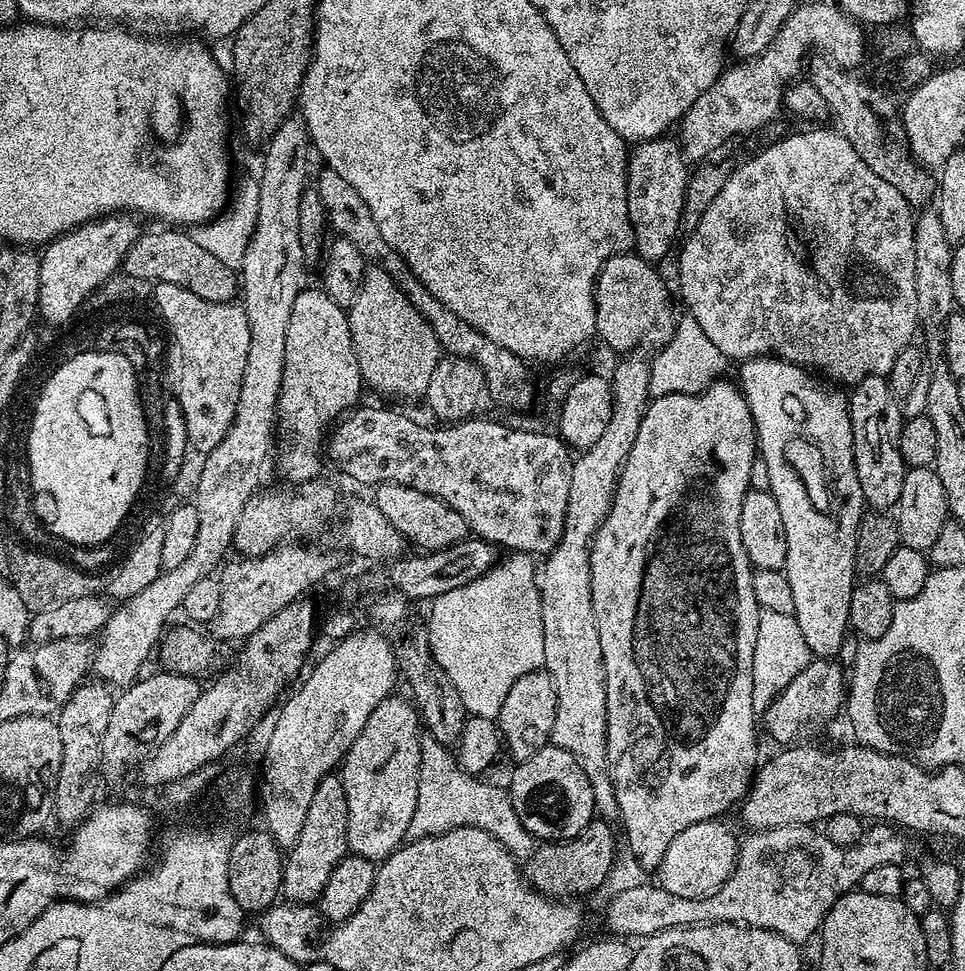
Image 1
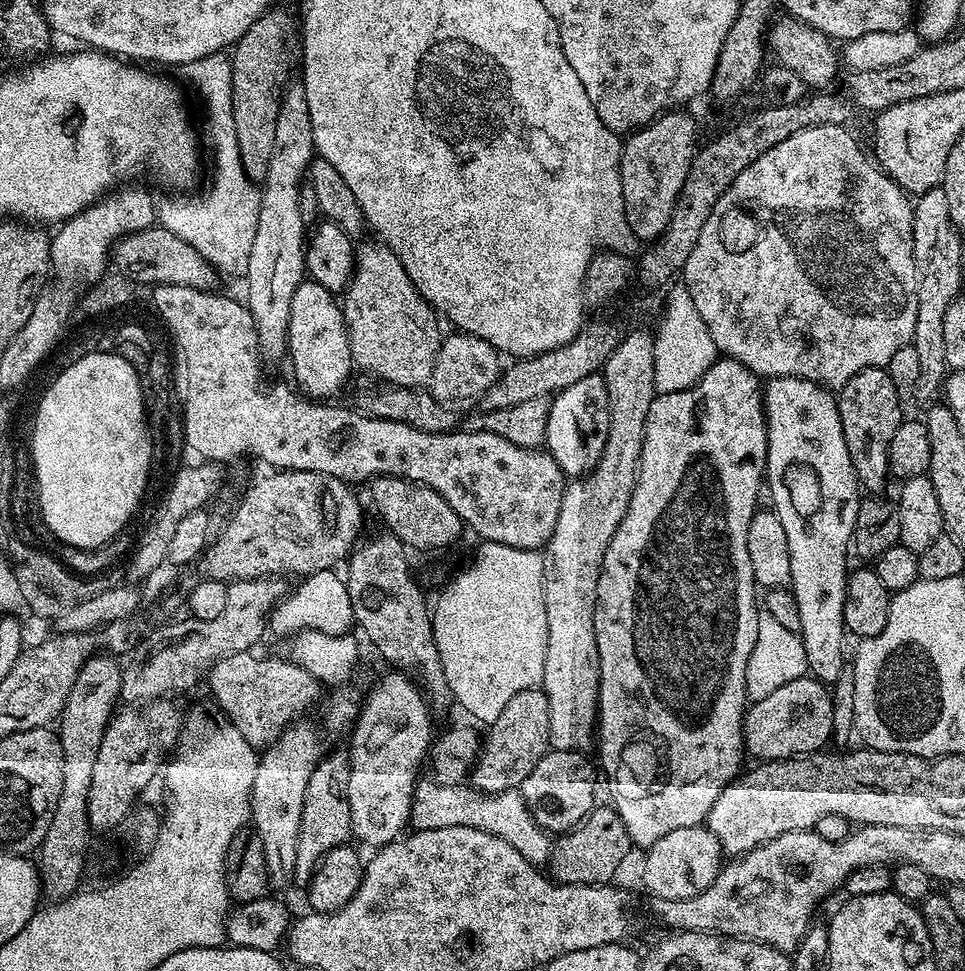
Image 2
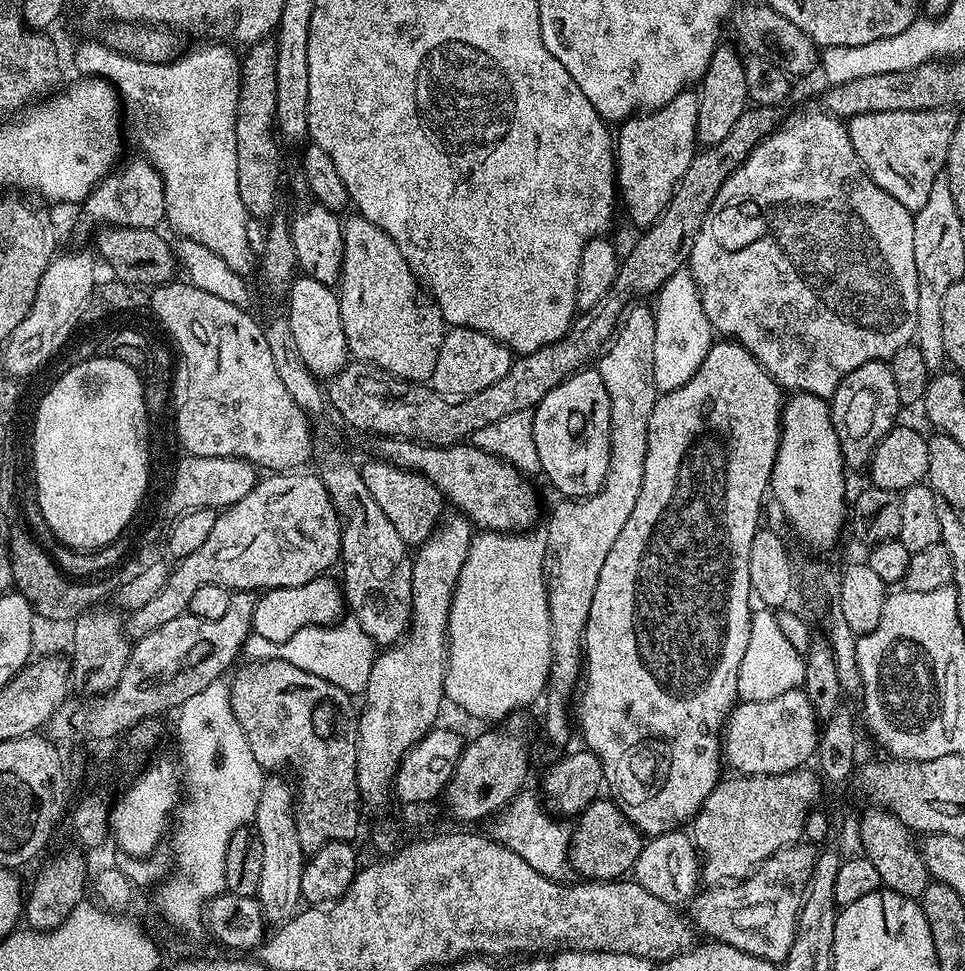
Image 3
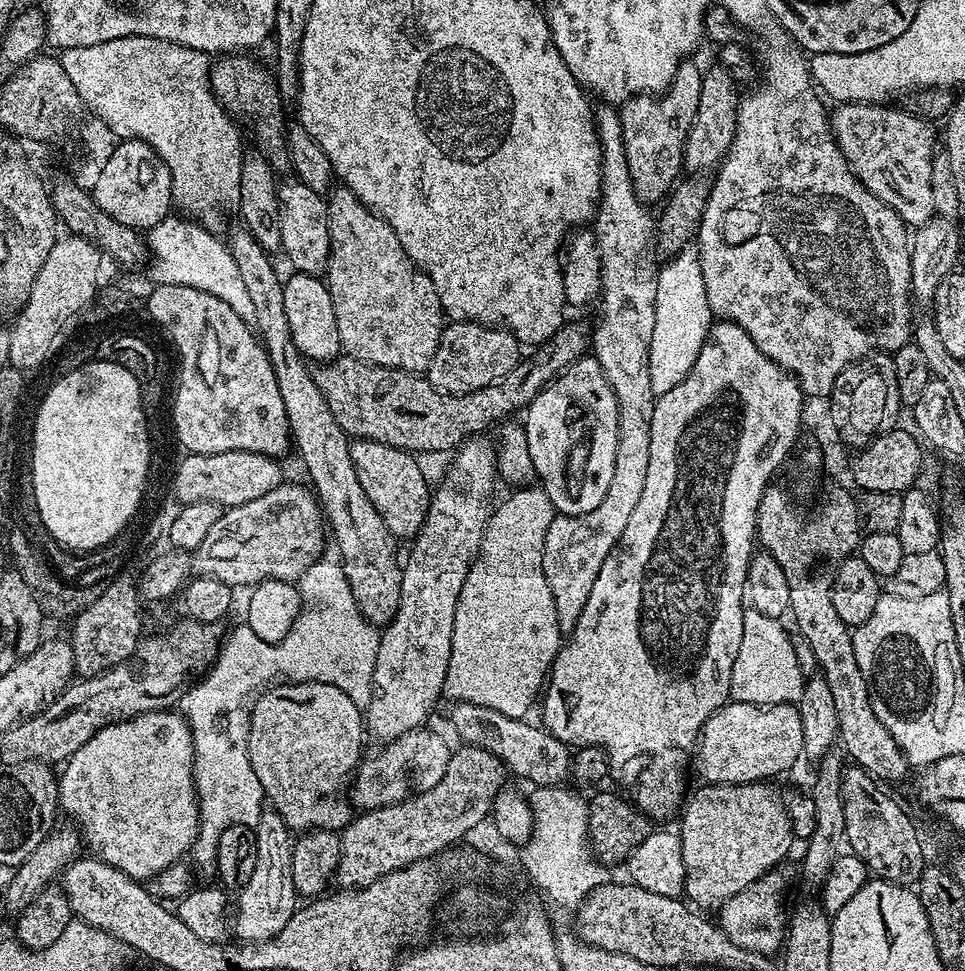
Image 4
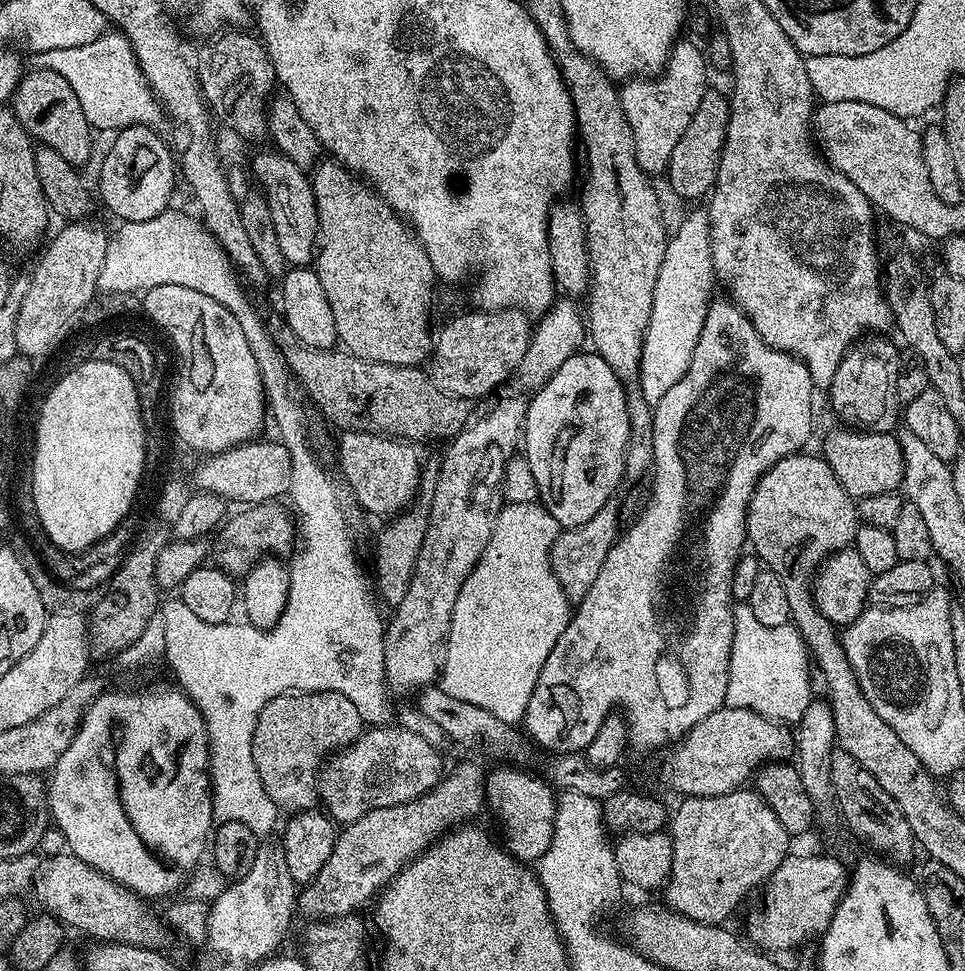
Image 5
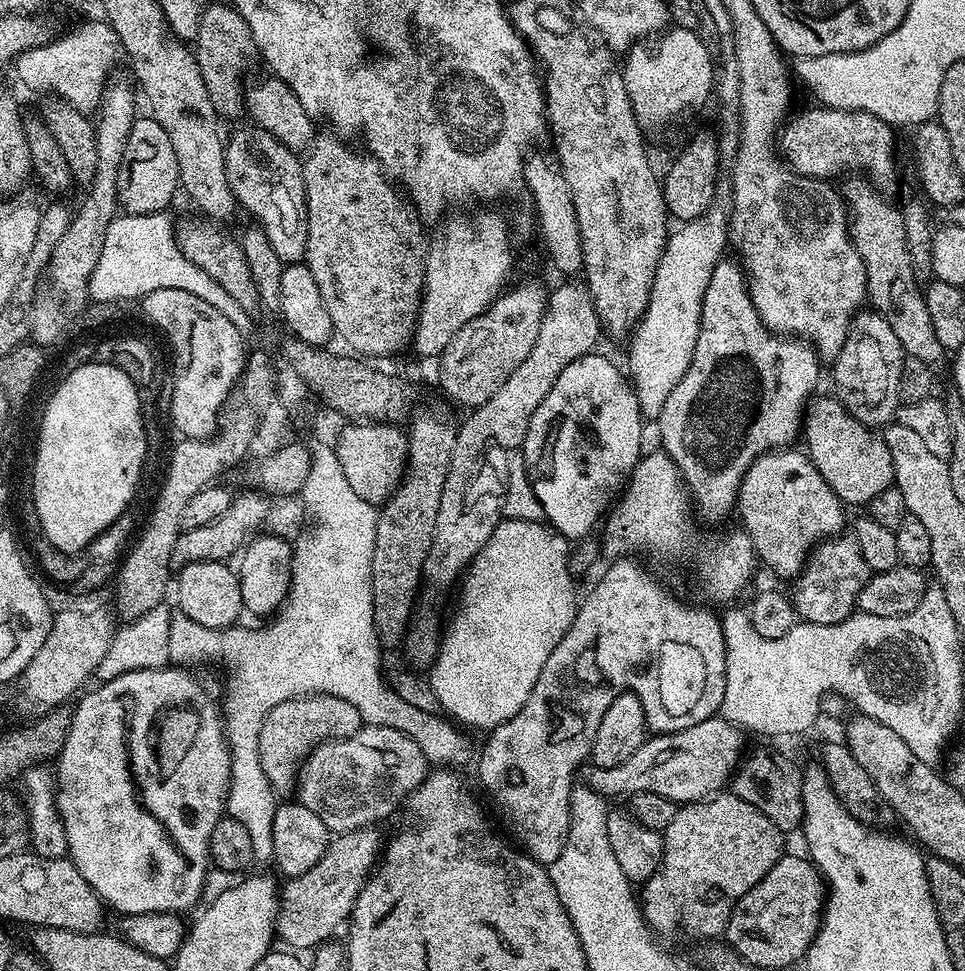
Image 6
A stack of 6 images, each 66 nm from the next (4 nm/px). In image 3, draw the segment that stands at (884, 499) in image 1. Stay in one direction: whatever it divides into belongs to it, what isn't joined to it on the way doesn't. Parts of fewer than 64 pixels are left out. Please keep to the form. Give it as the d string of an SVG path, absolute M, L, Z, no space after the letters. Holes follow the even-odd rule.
M875 360L858 366L858 370L850 370L830 398L830 411L845 465L849 469L867 469L878 442L882 442L882 438L894 427L895 420L892 419L902 411L891 363Z

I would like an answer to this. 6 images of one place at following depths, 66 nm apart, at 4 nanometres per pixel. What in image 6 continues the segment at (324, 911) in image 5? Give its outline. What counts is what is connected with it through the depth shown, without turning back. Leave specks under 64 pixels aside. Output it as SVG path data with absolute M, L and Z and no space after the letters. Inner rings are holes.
M373 826L333 835L328 841L326 854L322 854L322 858L318 862L314 862L314 866L310 866L310 870L306 870L306 874L291 877L285 883L288 885L283 885L280 888L280 908L276 911L276 934L281 941L284 939L289 944L285 944L289 949L308 948L307 950L314 950L325 940L333 939L339 928L341 931L345 927L362 886L372 875L382 855L380 830L379 827Z

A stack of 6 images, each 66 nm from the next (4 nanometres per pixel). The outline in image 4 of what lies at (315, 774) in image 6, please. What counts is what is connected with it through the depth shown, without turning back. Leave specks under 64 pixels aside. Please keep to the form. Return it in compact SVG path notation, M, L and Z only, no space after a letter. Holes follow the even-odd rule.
M422 727L402 734L397 740L387 741L383 745L384 752L377 756L365 755L361 759L350 785L350 799L357 809L367 810L379 808L381 804L397 804L430 790L430 786L438 786L442 774L446 774L453 749L448 748L447 742L438 733L428 731L427 727Z

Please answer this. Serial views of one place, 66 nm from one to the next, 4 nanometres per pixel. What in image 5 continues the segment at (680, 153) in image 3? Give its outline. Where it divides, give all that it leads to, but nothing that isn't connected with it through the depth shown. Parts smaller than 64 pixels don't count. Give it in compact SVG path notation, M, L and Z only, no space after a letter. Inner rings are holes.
M681 39L672 48L662 74L655 78L633 78L619 89L622 114L626 114L630 134L634 134L634 154L644 172L663 173L667 169L670 154L674 154L674 146L678 146L678 138L686 134L690 118L694 118L702 98L710 91L708 74L710 67L705 49Z

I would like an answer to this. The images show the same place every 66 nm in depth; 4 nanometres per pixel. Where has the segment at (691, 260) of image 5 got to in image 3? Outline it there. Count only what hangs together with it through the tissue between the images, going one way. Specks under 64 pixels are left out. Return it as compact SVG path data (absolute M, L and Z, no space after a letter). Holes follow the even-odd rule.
M687 270L675 272L661 286L654 297L654 311L656 313L656 325L654 326L654 382L656 383L657 393L665 394L670 390L678 390L678 386L690 382L690 378L694 378L694 374L699 372L702 362L706 362L706 354L712 349L714 329L712 323L706 318L706 310L702 310L698 286L694 282L691 272Z

